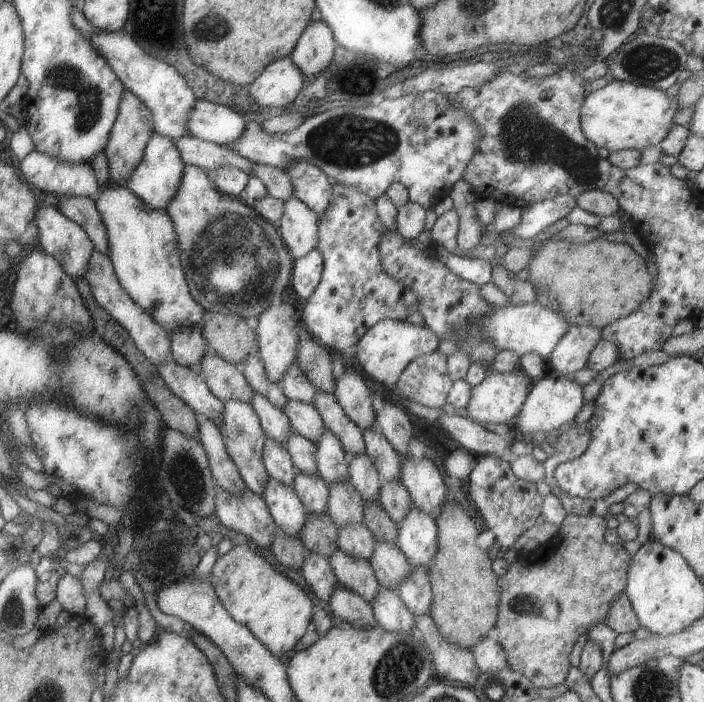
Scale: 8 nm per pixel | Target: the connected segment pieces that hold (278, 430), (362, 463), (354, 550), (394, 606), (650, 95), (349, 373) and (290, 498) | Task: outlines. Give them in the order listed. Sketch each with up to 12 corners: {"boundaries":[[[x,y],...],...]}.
{"boundaries":[[[257,392],[251,408],[265,438],[285,446],[294,433],[282,410]],[[366,455],[348,456],[349,480],[365,502],[377,502],[380,476]],[[364,524],[337,529],[343,554],[369,562],[375,538]],[[380,588],[370,606],[393,634],[413,630],[414,615],[396,592]],[[608,78],[583,99],[596,149],[642,151],[679,108],[665,91]],[[345,364],[333,396],[361,430],[377,427],[368,379]],[[269,478],[262,499],[276,526],[297,538],[308,512],[293,489]]]}

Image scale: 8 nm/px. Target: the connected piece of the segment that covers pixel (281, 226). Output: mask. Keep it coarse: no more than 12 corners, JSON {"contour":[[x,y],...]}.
{"contour":[[294,196],[277,229],[293,260],[317,246],[318,216]]}

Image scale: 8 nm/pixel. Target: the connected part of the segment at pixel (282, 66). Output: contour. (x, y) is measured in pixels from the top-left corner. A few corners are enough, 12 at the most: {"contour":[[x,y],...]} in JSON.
{"contour":[[284,56],[247,85],[261,108],[282,107],[296,98],[303,79]]}

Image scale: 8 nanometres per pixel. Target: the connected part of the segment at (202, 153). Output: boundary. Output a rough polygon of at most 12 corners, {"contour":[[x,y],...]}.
{"contour":[[189,133],[171,140],[185,166],[235,166],[251,161]]}

